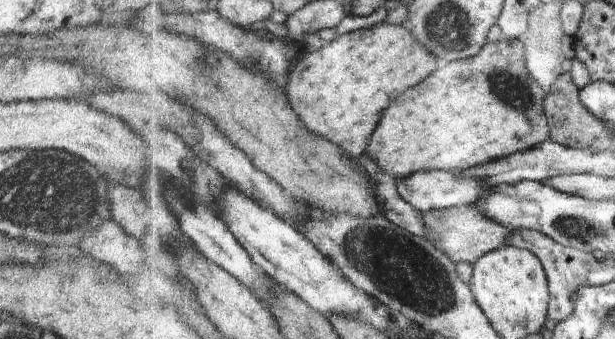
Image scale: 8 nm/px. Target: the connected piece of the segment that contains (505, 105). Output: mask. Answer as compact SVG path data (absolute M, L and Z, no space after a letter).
M504 37L496 43L490 41L489 44L481 50L480 55L448 64L444 63L435 74L426 78L426 81L422 82L420 86L410 88L408 92L402 94L401 97L389 107L389 110L386 110L381 125L377 129L377 133L373 135L368 152L372 157L377 159L382 170L394 176L398 182L402 182L406 178L412 177L417 173L422 173L423 171L446 170L458 173L459 171L466 171L470 168L486 165L490 162L497 162L502 158L510 157L512 154L521 151L530 151L551 139L549 119L544 110L544 92L542 92L542 88L540 88L538 84L534 84L534 82L536 82L536 80L532 80L532 76L526 72L526 52L524 52L524 44L522 42L519 40L510 41Z

